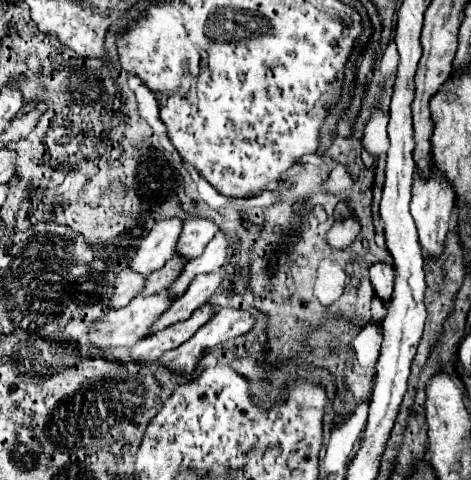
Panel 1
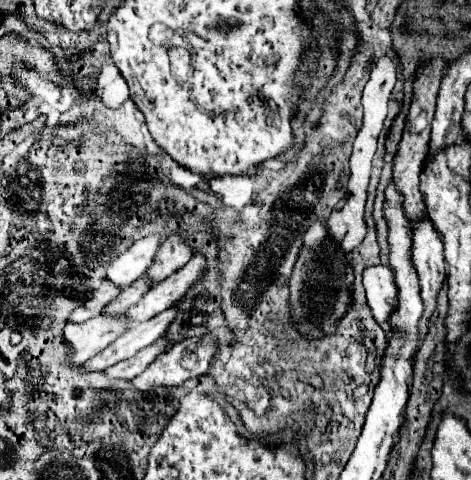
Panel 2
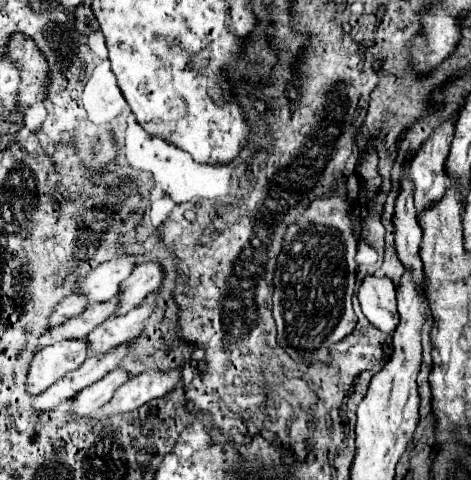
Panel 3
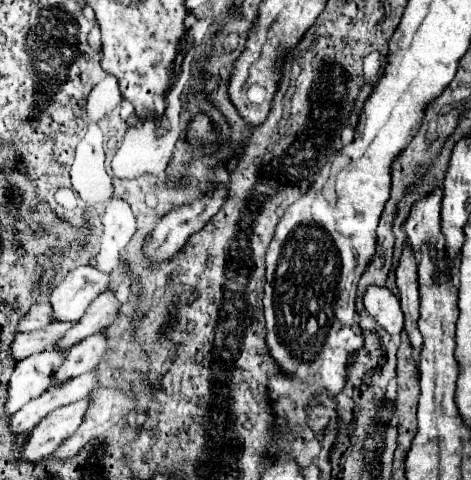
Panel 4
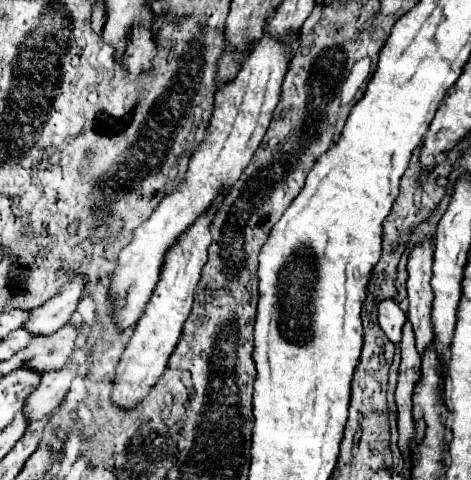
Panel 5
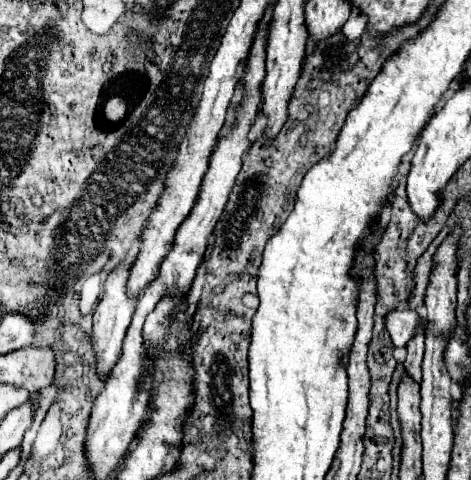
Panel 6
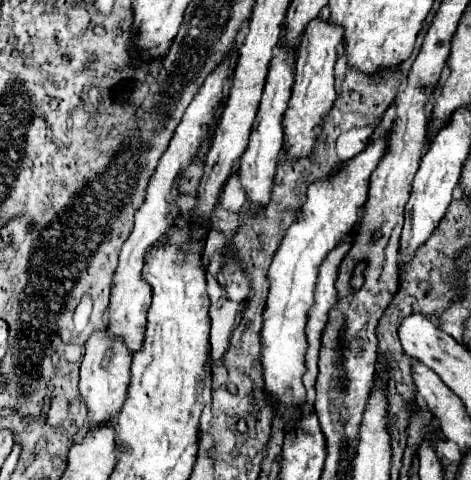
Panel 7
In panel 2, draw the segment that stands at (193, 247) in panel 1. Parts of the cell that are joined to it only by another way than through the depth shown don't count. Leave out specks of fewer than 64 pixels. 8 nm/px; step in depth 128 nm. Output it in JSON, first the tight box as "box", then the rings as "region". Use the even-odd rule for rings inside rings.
{"box":[146,236,192,284],"region":[[[170,236],[162,242],[162,246],[156,252],[156,262],[146,272],[148,284],[158,284],[166,280],[170,274],[174,274],[178,268],[182,268],[192,256],[192,248],[186,244],[184,236]]]}

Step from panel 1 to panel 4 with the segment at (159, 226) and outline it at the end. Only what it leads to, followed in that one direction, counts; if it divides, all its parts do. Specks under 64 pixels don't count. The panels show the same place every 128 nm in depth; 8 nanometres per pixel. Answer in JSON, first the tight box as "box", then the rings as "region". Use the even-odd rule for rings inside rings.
{"box":[52,266,110,322],"region":[[[78,266],[52,290],[52,322],[76,322],[86,308],[106,290],[110,276],[94,266]]]}

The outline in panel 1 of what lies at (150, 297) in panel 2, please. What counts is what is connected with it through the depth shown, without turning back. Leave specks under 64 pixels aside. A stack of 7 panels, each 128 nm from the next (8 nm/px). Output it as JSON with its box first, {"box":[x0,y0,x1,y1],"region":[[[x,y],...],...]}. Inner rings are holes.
{"box":[166,232,228,300],"region":[[[218,232],[210,242],[208,246],[204,248],[202,256],[190,260],[186,266],[184,266],[184,272],[180,272],[180,276],[172,282],[172,288],[166,290],[168,298],[176,300],[178,296],[182,296],[188,288],[188,284],[198,276],[198,274],[208,274],[208,272],[216,272],[224,266],[224,260],[226,260],[226,252],[228,252],[228,240],[222,232]]]}

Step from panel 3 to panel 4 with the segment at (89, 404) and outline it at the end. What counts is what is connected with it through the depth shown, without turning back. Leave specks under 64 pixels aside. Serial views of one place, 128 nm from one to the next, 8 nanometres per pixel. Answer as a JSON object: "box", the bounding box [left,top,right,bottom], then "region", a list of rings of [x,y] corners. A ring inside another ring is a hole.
{"box":[18,400,88,462],"region":[[[78,400],[68,406],[56,408],[56,412],[50,412],[32,428],[28,438],[24,440],[22,454],[18,456],[18,462],[38,462],[52,454],[60,446],[60,442],[76,432],[76,428],[82,422],[82,416],[88,408],[88,400]]]}

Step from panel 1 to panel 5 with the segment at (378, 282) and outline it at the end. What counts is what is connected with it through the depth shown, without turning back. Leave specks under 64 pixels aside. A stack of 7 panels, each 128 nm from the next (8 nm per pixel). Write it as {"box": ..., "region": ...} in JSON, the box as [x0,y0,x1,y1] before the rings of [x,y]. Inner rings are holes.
{"box":[378,300,406,344],"region":[[[382,300],[378,304],[378,320],[384,334],[398,344],[402,340],[402,328],[406,324],[406,312],[392,300]]]}

